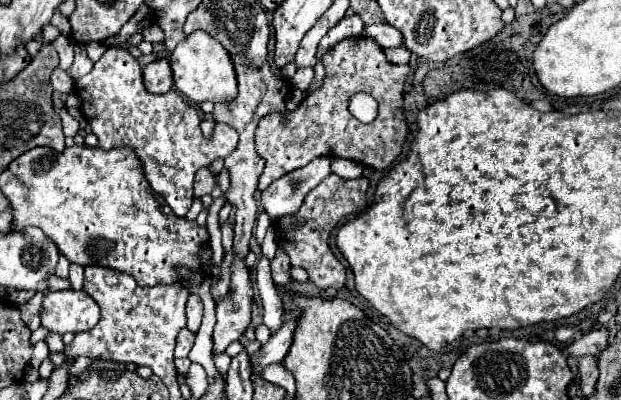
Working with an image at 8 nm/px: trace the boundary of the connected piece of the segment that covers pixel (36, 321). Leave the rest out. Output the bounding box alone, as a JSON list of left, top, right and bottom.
[19,292,45,330]

